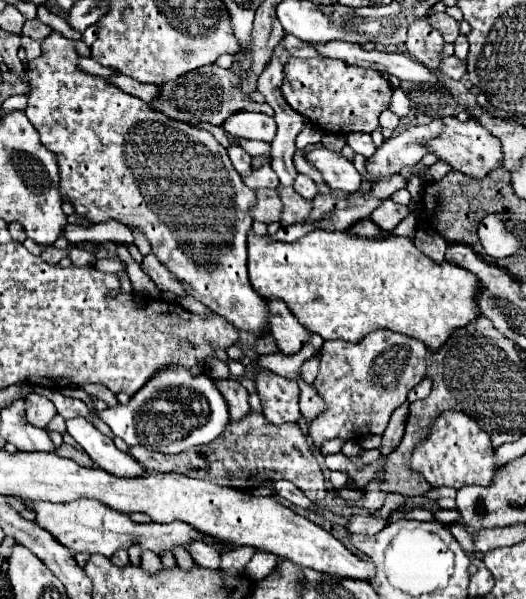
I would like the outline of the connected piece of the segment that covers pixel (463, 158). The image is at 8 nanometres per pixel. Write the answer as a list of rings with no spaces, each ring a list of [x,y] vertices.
[[[444,116],[444,130],[440,132],[440,136],[428,140],[424,146],[428,148],[428,152],[436,154],[438,160],[446,162],[452,166],[452,170],[458,170],[470,178],[484,178],[488,172],[496,170],[503,164],[503,153],[501,142],[492,136],[486,128],[482,128],[478,122],[474,122],[472,118],[468,118],[466,122],[460,122],[456,116]]]

